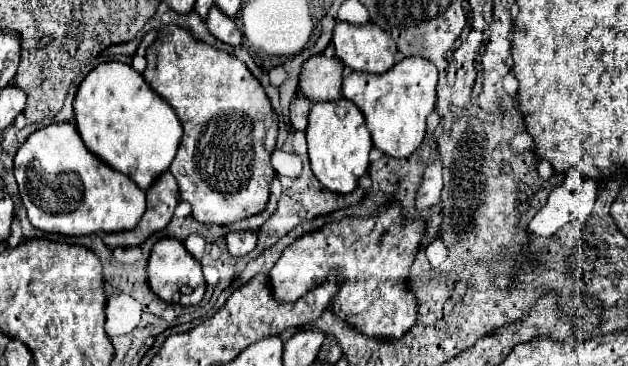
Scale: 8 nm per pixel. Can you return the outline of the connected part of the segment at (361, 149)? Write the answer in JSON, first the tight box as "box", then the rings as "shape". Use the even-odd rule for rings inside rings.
{"box":[306,97,372,195],"shape":[[[344,97],[338,101],[312,105],[306,139],[308,139],[310,165],[316,179],[332,193],[338,195],[352,193],[358,187],[358,179],[364,177],[368,171],[370,165],[368,155],[372,149],[372,139],[366,129],[362,111],[358,111],[358,107],[354,107],[354,103],[350,103]]]}

